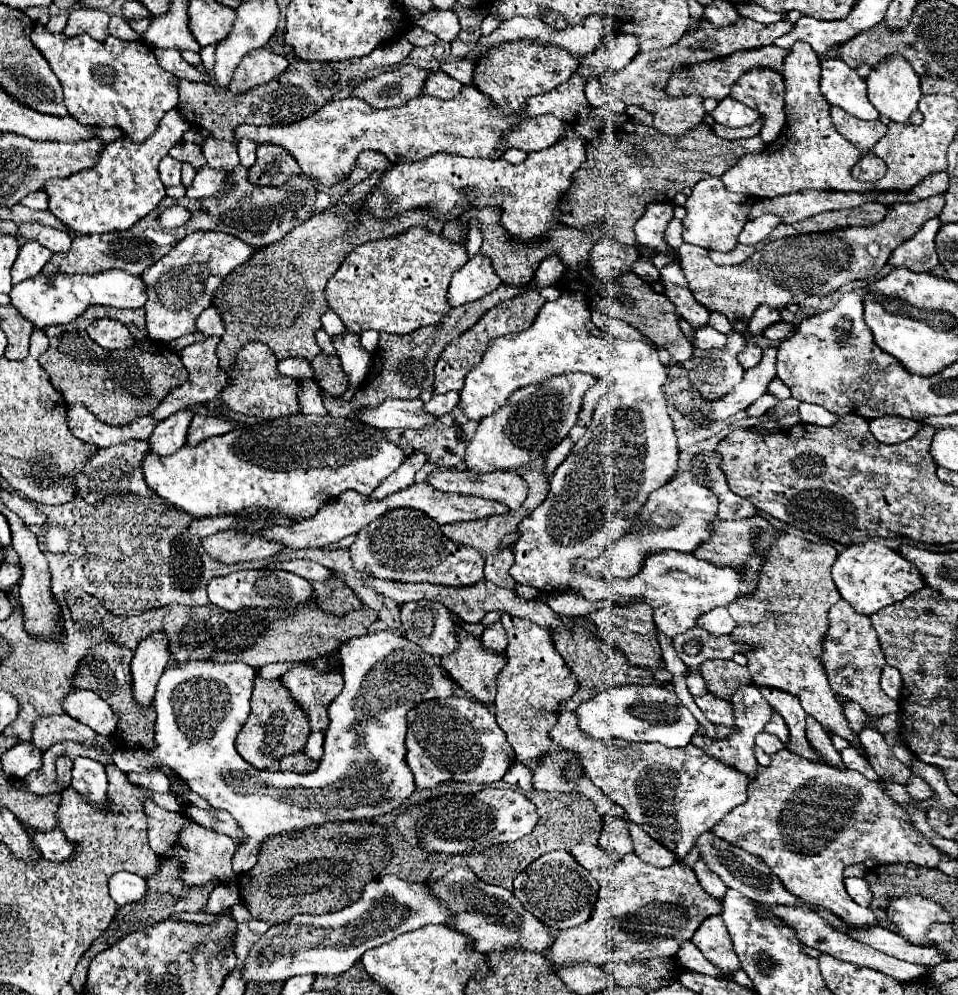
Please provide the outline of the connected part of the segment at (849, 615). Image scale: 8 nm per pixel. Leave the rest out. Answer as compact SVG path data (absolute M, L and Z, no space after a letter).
M843 599L829 609L829 633L823 643L821 659L827 667L827 677L833 693L859 703L873 717L899 711L899 703L887 697L879 685L879 673L885 665L885 657L871 619L855 613Z

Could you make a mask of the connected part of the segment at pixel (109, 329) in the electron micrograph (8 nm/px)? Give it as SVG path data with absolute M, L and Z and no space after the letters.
M97 319L87 327L87 333L105 349L125 349L133 345L127 327L113 319Z

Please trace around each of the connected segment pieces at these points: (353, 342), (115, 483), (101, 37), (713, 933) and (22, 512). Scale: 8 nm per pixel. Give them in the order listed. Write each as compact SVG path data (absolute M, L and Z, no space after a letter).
M349 331L343 335L343 339L337 339L333 345L341 359L349 388L359 389L365 381L365 375L369 375L369 369L373 365L373 355L367 353L361 347L359 337Z
M127 441L127 443L119 443L113 445L109 449L99 449L97 455L93 455L89 459L89 463L85 465L85 469L75 475L75 485L79 489L79 497L83 497L87 503L97 503L99 499L107 497L107 495L125 495L125 493L135 493L135 495L145 495L145 497L153 497L159 503L163 503L170 511L174 510L172 505L165 503L163 499L159 499L149 485L145 483L145 477L141 475L141 459L145 459L145 453L149 449L147 441Z
M77 7L71 11L67 27L63 31L65 37L77 37L87 33L89 37L97 39L97 41L105 41L105 37L109 35L107 31L107 13L101 9L89 9L89 7Z
M711 915L709 919L705 919L691 941L703 951L709 961L713 961L725 973L725 977L741 967L721 915Z
M1 489L1 501L7 509L11 509L15 515L19 515L27 525L43 525L47 521L45 515L35 507L35 503L31 503L19 495L11 495L7 489Z

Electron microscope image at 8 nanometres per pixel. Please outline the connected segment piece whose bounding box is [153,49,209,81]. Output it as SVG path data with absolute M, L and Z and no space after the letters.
M153 49L159 67L173 73L179 79L191 79L191 81L209 81L207 75L203 75L199 69L191 67L181 59L181 53L175 49Z

